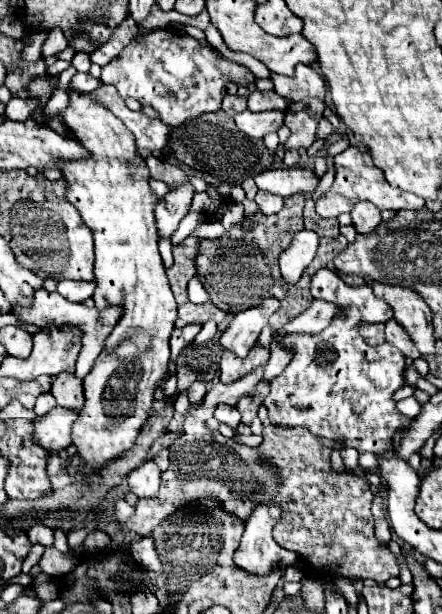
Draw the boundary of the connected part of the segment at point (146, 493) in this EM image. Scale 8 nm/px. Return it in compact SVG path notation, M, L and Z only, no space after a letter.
M147 460L145 464L141 464L139 468L135 468L129 476L127 476L129 488L135 496L139 498L151 498L157 496L159 492L159 482L161 482L161 470L153 460Z

